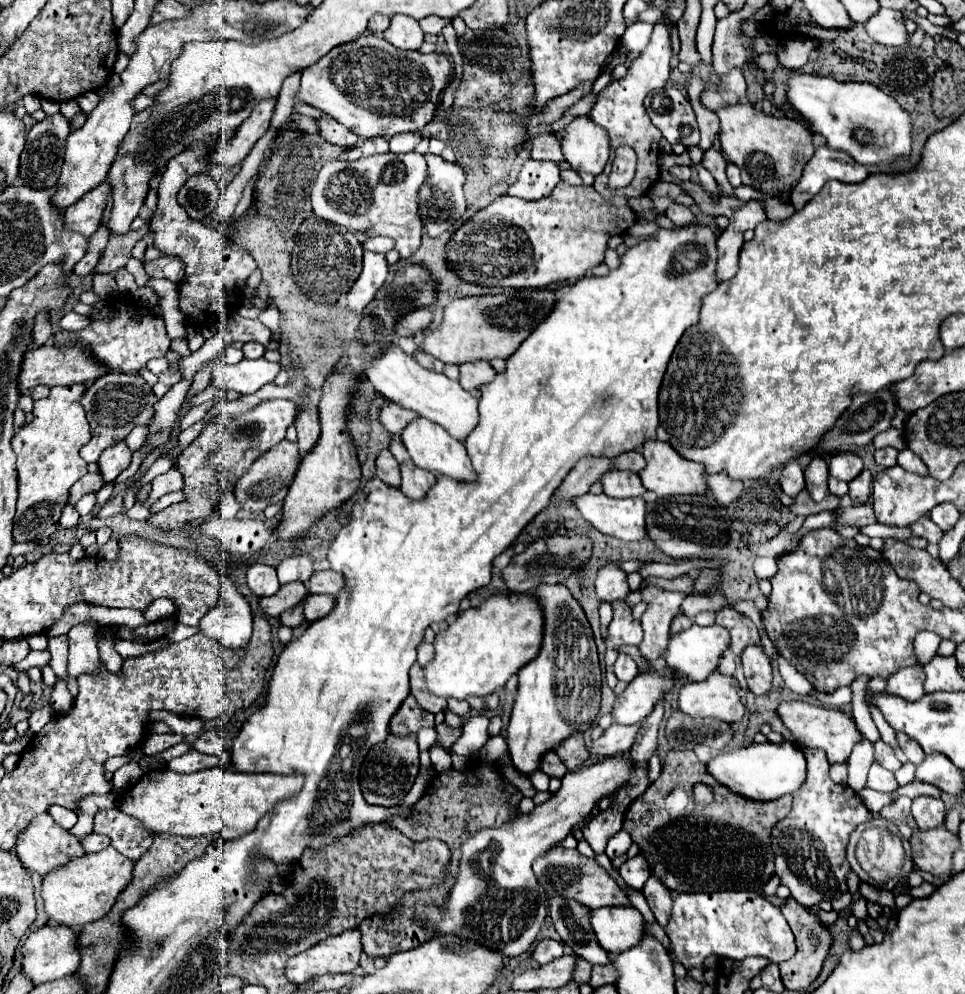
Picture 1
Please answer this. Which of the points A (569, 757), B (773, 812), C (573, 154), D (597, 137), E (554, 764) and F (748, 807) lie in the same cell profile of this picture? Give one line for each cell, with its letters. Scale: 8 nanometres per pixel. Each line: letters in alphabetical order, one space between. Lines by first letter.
A
B F
C D
E

